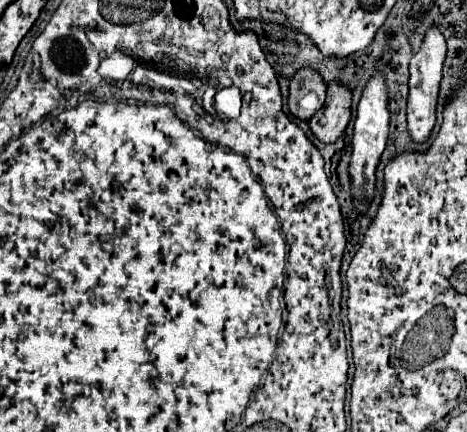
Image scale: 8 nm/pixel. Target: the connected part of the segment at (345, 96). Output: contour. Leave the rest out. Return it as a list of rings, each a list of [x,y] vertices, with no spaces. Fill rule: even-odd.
[[[341,82],[327,84],[327,100],[319,114],[309,120],[315,136],[329,144],[335,142],[347,128],[351,118],[351,90]]]

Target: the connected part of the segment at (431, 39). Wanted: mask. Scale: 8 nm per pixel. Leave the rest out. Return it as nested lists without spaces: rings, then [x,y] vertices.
[[[429,26],[425,32],[425,38],[421,42],[421,48],[413,54],[409,64],[409,104],[407,104],[407,128],[413,140],[423,142],[427,140],[429,132],[435,126],[435,108],[437,108],[437,96],[439,96],[439,82],[441,82],[441,70],[447,56],[447,42],[439,26]]]

